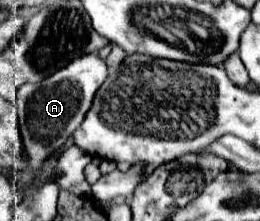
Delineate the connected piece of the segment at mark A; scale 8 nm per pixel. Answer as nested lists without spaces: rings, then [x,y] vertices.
[[[81,55],[79,59],[73,59],[67,67],[59,69],[57,73],[49,75],[47,79],[41,81],[39,89],[37,83],[23,85],[17,97],[17,113],[19,113],[19,129],[23,135],[23,147],[29,155],[29,171],[23,171],[17,175],[19,185],[27,185],[43,159],[47,159],[53,151],[57,151],[67,137],[75,131],[75,127],[81,125],[85,119],[85,113],[91,107],[95,91],[101,87],[101,83],[107,79],[107,65],[105,61],[97,55]]]

